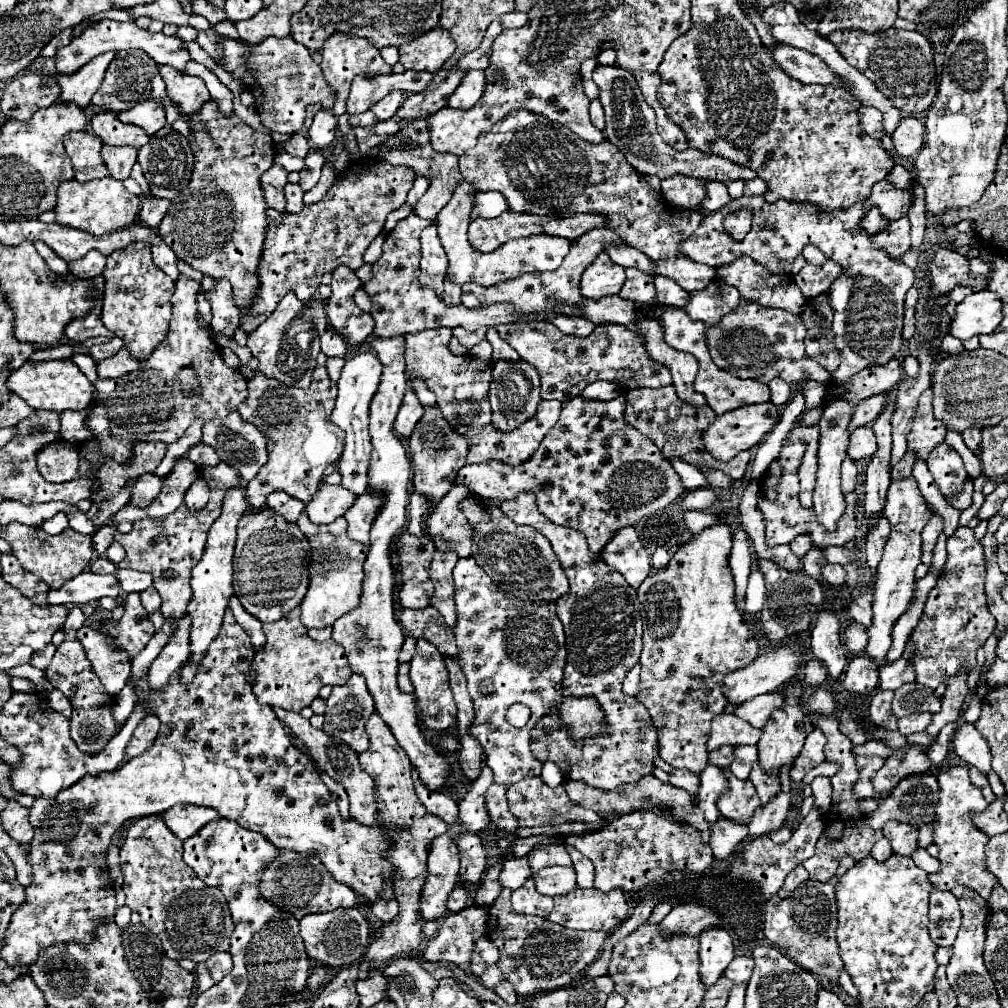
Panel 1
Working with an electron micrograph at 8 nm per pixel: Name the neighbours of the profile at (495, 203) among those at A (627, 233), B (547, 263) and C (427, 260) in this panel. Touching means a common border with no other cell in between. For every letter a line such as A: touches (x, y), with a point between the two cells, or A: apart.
A: touches (499, 192)
B: touches (475, 199)
C: apart

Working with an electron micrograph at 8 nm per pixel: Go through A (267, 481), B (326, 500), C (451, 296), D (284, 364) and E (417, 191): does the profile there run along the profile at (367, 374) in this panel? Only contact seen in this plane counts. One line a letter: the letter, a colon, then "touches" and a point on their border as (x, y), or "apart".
A: touches (336, 424)
B: touches (348, 490)
C: apart
D: apart
E: apart

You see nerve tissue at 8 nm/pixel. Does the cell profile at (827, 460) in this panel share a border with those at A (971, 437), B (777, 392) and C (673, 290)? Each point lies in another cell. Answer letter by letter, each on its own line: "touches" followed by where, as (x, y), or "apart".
A: apart
B: apart
C: apart

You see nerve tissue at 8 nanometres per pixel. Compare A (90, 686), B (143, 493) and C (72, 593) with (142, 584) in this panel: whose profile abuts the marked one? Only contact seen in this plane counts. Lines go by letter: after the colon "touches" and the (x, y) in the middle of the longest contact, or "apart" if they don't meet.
A: apart
B: apart
C: touches (118, 583)

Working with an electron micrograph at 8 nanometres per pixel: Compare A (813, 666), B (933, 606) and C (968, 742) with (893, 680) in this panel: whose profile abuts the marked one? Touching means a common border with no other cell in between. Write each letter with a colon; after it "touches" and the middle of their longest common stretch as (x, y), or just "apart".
A: apart
B: touches (911, 661)
C: apart

